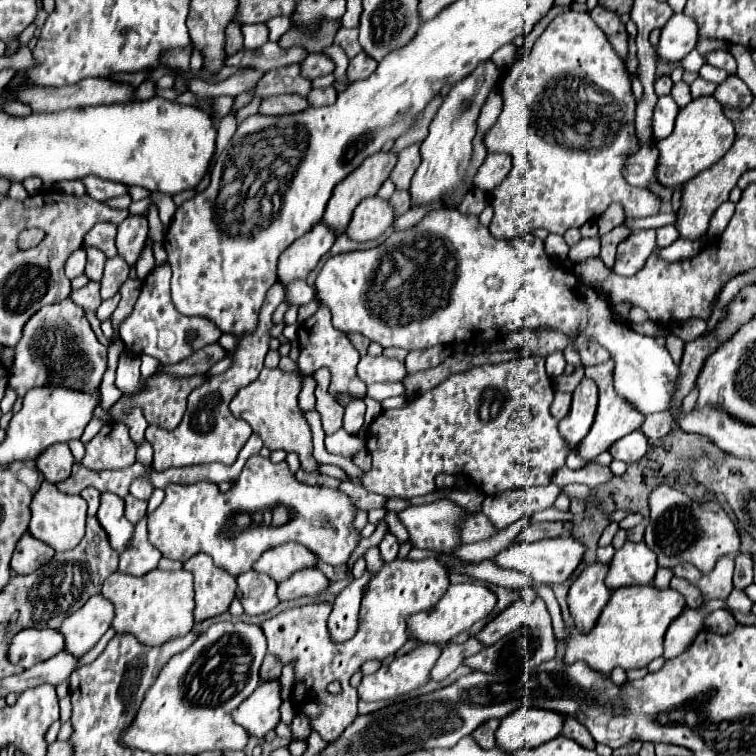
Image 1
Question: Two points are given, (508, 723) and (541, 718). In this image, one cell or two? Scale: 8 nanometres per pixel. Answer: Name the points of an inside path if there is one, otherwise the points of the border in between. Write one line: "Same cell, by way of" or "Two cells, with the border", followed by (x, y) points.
Same cell, by way of (525, 720)

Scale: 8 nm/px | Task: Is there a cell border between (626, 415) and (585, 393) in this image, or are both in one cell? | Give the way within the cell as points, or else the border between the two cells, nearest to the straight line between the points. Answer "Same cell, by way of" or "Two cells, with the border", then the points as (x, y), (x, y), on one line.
Two cells, with the border (576, 446), (590, 431), (594, 423), (599, 400), (596, 383), (591, 378), (585, 377)

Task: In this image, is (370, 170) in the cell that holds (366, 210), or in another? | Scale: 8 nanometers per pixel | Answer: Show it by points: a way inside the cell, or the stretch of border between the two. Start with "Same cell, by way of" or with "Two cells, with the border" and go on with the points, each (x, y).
Two cells, with the border (346, 233), (356, 206), (364, 198), (377, 195)

